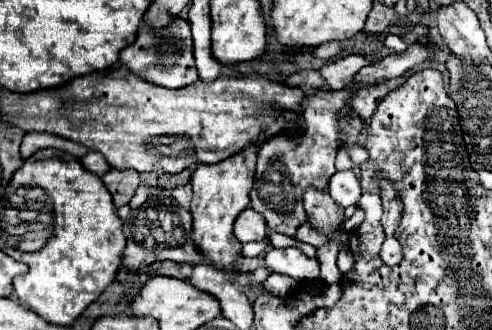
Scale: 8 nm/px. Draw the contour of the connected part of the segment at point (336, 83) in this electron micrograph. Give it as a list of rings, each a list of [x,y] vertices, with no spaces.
[[[348,54],[348,56],[330,62],[330,64],[324,64],[320,68],[320,74],[326,80],[326,86],[340,90],[340,88],[352,86],[354,74],[366,64],[370,64],[370,62],[364,60],[360,54]]]

